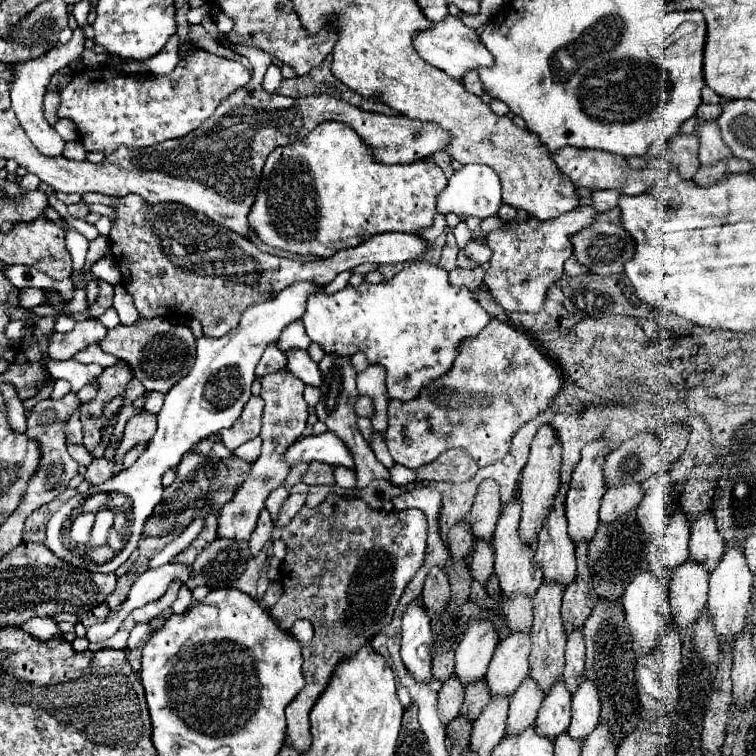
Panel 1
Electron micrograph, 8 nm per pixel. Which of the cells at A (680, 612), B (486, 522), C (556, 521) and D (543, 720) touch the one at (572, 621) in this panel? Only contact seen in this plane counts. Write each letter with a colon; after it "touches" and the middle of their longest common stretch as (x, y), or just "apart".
A: apart
B: apart
C: touches (575, 569)
D: apart

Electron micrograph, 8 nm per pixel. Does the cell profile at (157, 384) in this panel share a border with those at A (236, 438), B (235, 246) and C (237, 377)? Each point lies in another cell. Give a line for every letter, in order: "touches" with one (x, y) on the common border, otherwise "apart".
A: apart
B: touches (155, 316)
C: touches (190, 368)

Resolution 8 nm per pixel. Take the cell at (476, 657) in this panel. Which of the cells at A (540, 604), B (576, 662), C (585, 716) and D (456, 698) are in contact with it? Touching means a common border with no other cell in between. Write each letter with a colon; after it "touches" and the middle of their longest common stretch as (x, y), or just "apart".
A: apart
B: apart
C: apart
D: touches (459, 681)

